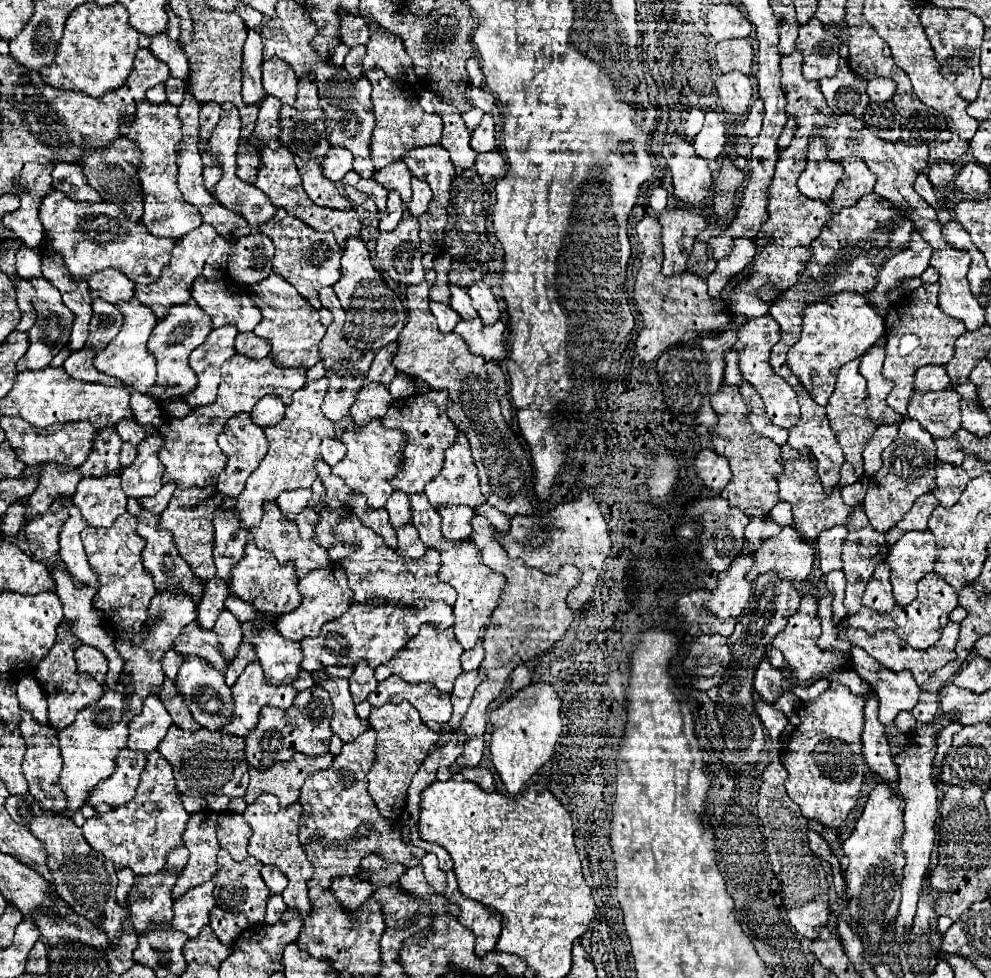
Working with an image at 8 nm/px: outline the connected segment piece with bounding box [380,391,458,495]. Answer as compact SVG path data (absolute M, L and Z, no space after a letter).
M426 391L412 395L408 399L400 399L390 405L386 415L380 419L384 427L400 429L406 437L406 449L402 455L400 473L392 479L392 487L406 491L408 495L422 493L424 487L440 473L444 463L444 451L454 443L458 429L446 415L446 399L448 391Z

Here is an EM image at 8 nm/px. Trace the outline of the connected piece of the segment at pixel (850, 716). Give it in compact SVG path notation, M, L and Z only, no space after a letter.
M830 683L830 689L812 703L798 709L800 725L782 743L780 761L788 771L784 783L786 793L800 807L806 819L826 827L840 827L854 809L864 781L862 729L864 729L864 697L852 695L848 687Z

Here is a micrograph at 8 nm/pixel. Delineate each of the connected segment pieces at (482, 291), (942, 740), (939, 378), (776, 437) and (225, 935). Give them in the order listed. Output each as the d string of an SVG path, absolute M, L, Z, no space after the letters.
M478 281L474 283L470 289L468 289L470 297L472 297L472 303L474 303L474 309L478 311L480 319L488 325L496 323L500 319L500 311L498 311L498 303L496 303L496 297L490 289L490 285L486 285L484 281Z
M950 721L946 727L940 729L940 733L938 733L938 737L936 737L936 741L938 741L938 753L936 753L936 757L934 757L934 779L938 779L942 759L944 759L948 747L950 747L950 743L952 743L952 735L954 735L956 731L960 731L960 729L962 729L962 725L960 725L958 721Z
M926 365L916 371L914 377L914 391L926 393L926 391L942 391L950 387L950 377L944 367L940 365Z
M744 381L742 387L740 387L740 393L742 393L742 397L744 397L744 403L750 405L748 423L754 427L754 431L760 433L762 437L772 439L776 445L784 445L786 439L788 439L788 431L776 427L776 425L768 419L768 415L766 415L766 411L764 411L764 403L762 403L762 399L758 397L758 393L754 391L754 387L752 387L748 381Z
M214 907L210 911L210 927L224 945L232 945L238 939L238 933L248 927L248 921L242 917L242 913L228 913L220 907Z

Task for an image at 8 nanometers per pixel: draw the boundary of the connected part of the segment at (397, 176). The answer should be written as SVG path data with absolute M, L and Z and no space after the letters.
M394 161L394 163L386 165L386 167L380 169L378 173L374 173L374 179L376 179L380 185L384 185L388 191L392 191L392 189L400 191L404 203L410 201L410 197L412 197L410 179L412 179L412 175L410 175L408 167L404 165L404 161Z

